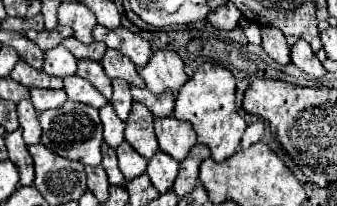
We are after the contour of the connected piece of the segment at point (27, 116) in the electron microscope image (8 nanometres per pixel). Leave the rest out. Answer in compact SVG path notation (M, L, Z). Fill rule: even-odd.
M28 99L20 101L18 103L18 121L20 121L20 127L24 131L24 141L28 145L34 145L34 143L40 143L40 123L38 123L38 113L36 109L32 107L32 103Z

